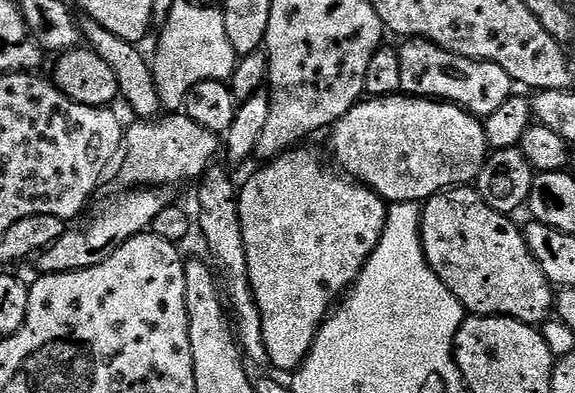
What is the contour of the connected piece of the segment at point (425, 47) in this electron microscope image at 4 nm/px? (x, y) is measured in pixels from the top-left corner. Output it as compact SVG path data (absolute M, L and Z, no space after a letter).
M408 38L401 44L404 45L398 48L402 62L400 92L405 96L457 104L477 118L487 118L514 95L514 81L510 74L494 62L459 56L419 38Z

